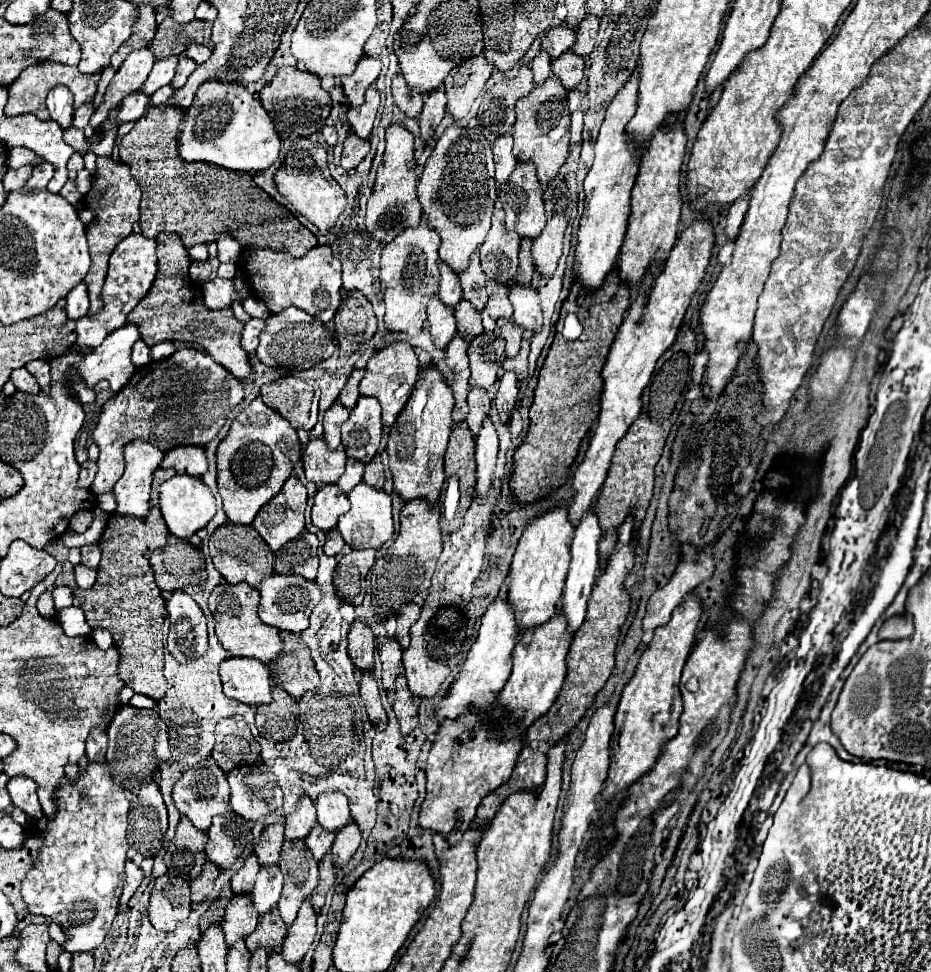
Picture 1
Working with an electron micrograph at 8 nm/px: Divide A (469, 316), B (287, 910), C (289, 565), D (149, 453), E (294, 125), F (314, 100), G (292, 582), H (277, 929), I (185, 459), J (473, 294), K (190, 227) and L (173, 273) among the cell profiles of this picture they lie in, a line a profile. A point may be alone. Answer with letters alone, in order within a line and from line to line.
A
B
C
D
E F
G
H
I
J
K
L

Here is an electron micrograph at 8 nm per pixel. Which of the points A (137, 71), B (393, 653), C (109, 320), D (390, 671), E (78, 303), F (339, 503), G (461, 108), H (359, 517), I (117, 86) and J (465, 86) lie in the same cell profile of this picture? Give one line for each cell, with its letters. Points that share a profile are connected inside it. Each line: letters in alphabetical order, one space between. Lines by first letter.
A I
B D
C
E
F
G J
H

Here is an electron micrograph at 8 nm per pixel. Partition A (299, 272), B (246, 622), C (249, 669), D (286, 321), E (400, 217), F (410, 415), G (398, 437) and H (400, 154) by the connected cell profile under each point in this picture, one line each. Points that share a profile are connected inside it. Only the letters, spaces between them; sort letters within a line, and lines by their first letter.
A
B
C
D
E H
F G

